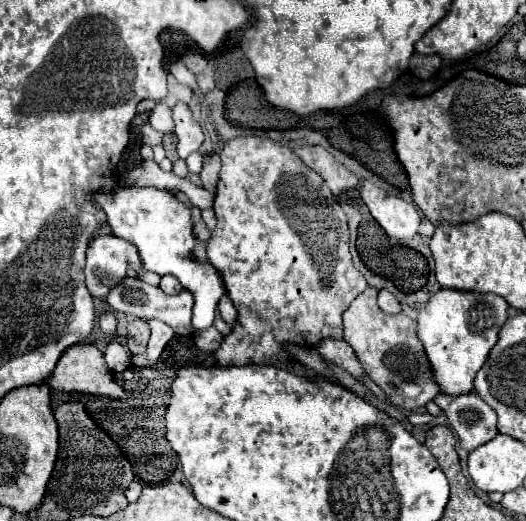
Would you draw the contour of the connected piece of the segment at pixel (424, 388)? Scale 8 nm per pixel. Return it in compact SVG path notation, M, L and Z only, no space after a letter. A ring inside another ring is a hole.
M366 288L344 312L344 340L352 346L364 372L388 394L392 404L406 410L420 410L442 394L424 346L418 340L416 322L406 314L384 314L376 304L374 288Z

